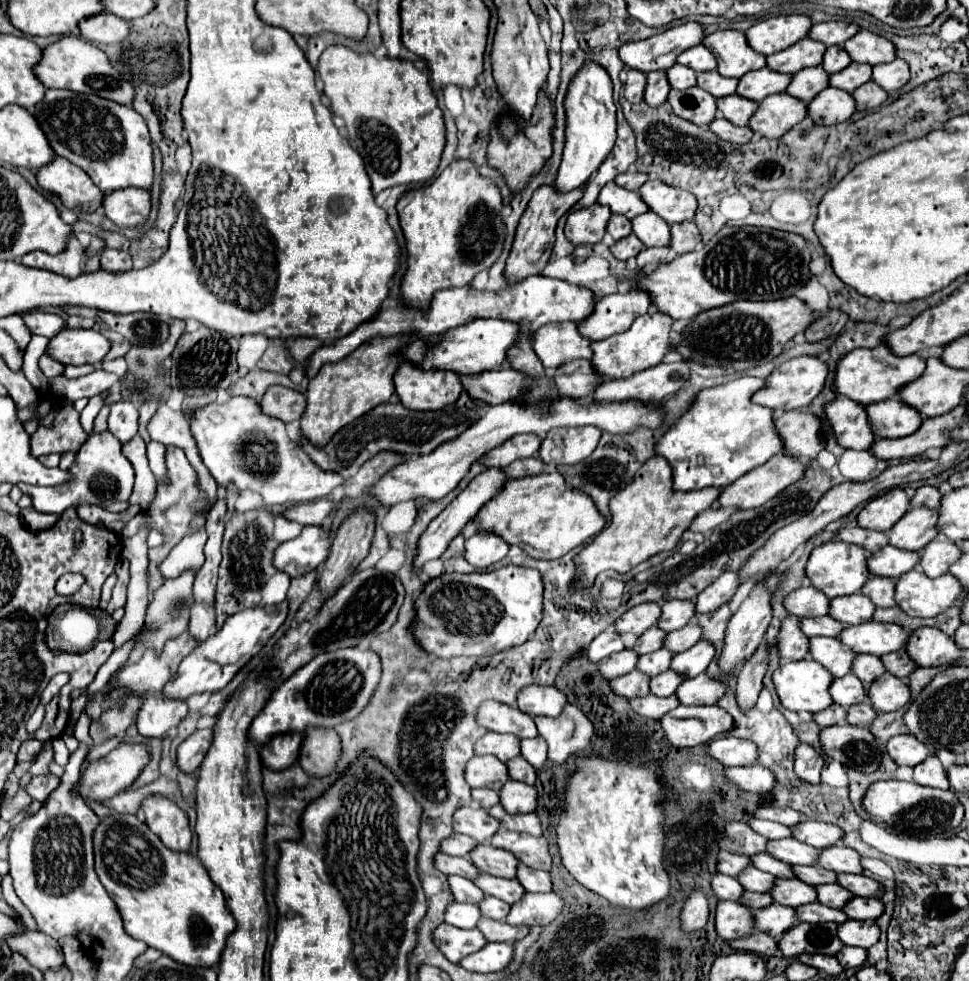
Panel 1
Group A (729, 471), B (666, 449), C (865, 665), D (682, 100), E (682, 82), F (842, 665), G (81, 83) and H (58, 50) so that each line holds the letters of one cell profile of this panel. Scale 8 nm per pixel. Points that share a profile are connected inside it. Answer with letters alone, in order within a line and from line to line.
A B
C
D
E
F
G H

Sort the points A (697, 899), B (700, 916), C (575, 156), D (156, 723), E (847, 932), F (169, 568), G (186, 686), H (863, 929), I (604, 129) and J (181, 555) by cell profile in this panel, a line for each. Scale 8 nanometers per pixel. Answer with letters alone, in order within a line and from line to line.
A B
C I
D
E H
F J
G

